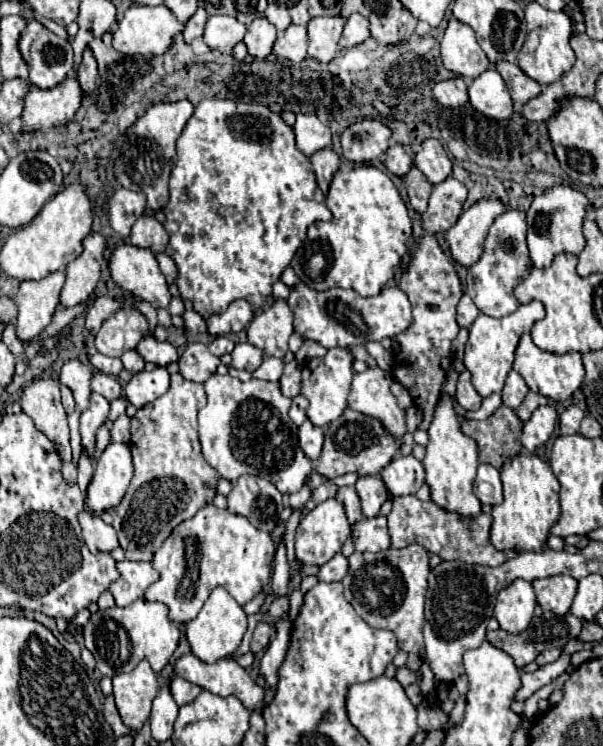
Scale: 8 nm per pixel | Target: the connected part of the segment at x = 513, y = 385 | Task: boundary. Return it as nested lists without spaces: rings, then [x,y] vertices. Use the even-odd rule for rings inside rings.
[[[511,370],[509,376],[507,376],[507,382],[505,382],[505,388],[503,388],[503,404],[511,410],[517,410],[523,402],[523,398],[527,396],[529,388],[525,384],[525,380],[515,372]]]

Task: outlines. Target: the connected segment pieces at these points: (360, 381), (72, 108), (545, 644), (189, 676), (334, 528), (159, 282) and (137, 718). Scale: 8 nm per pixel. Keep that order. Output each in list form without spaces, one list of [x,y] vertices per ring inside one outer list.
[[[381,368],[355,374],[349,394],[349,408],[379,420],[387,434],[393,436],[397,450],[401,450],[403,436],[407,434],[407,412],[399,408],[397,398],[391,392],[391,380],[391,374]]]
[[[67,76],[55,88],[43,90],[33,86],[25,98],[21,130],[47,130],[51,126],[59,126],[73,120],[75,112],[81,106],[81,98],[81,84],[73,76]]]
[[[543,614],[543,616],[533,616],[531,624],[527,626],[525,632],[521,634],[511,634],[511,632],[505,632],[505,630],[495,630],[495,632],[487,632],[487,640],[499,648],[499,650],[505,650],[513,660],[515,660],[515,666],[523,668],[531,662],[535,662],[535,658],[545,652],[545,650],[551,650],[551,648],[559,648],[563,650],[565,644],[571,640],[571,638],[577,638],[579,632],[581,632],[581,626],[583,622],[579,618],[575,618],[573,614],[565,614],[565,616],[555,616],[555,614]]]
[[[193,654],[183,656],[177,666],[175,674],[183,676],[185,680],[199,684],[203,690],[209,690],[217,696],[235,694],[247,710],[259,710],[265,706],[265,690],[257,686],[251,676],[231,658],[219,660],[215,664],[205,664]]]
[[[329,498],[321,504],[317,504],[311,512],[307,512],[301,518],[301,522],[297,526],[297,534],[295,534],[295,556],[301,564],[323,566],[337,552],[341,552],[341,546],[349,536],[351,536],[351,524],[347,522],[343,504],[337,498]]]
[[[121,244],[113,252],[109,268],[113,282],[123,290],[149,302],[153,308],[169,308],[171,292],[151,250]]]
[[[147,660],[139,662],[139,666],[127,674],[113,676],[113,696],[125,726],[139,730],[149,720],[151,702],[157,690],[159,680]]]

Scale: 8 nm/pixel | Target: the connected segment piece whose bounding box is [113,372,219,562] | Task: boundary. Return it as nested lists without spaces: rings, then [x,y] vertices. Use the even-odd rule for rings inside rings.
[[[177,372],[171,376],[169,390],[163,396],[159,396],[155,402],[149,402],[147,406],[139,408],[137,414],[131,418],[129,446],[133,454],[135,474],[133,474],[127,494],[123,496],[123,502],[115,508],[115,518],[113,518],[113,528],[119,534],[119,544],[125,550],[127,560],[149,562],[153,554],[161,548],[161,544],[167,540],[167,536],[173,532],[173,528],[193,518],[201,508],[211,504],[217,494],[219,474],[215,468],[211,468],[205,462],[201,454],[199,438],[197,438],[197,412],[199,408],[205,406],[205,398],[207,396],[205,396],[203,384],[185,380]]]

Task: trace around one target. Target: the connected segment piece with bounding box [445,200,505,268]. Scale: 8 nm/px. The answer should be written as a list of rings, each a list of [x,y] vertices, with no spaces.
[[[479,200],[459,216],[453,228],[445,232],[445,242],[457,264],[471,268],[481,258],[483,238],[495,216],[503,210],[505,204],[501,200]]]

